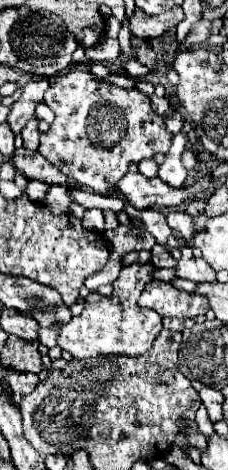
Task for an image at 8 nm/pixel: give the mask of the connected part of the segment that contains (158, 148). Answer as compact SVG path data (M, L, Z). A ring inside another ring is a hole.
M74 70L64 76L60 76L56 82L50 84L50 88L44 94L44 102L48 108L56 114L52 126L48 132L40 136L40 148L38 152L48 158L58 170L62 170L66 176L72 176L76 182L92 188L94 192L102 196L116 194L116 184L122 180L122 176L128 172L128 166L134 162L142 162L144 158L154 158L156 154L166 154L172 136L166 132L162 116L158 116L152 106L150 98L142 94L136 88L120 88L106 82L96 82L86 70Z

